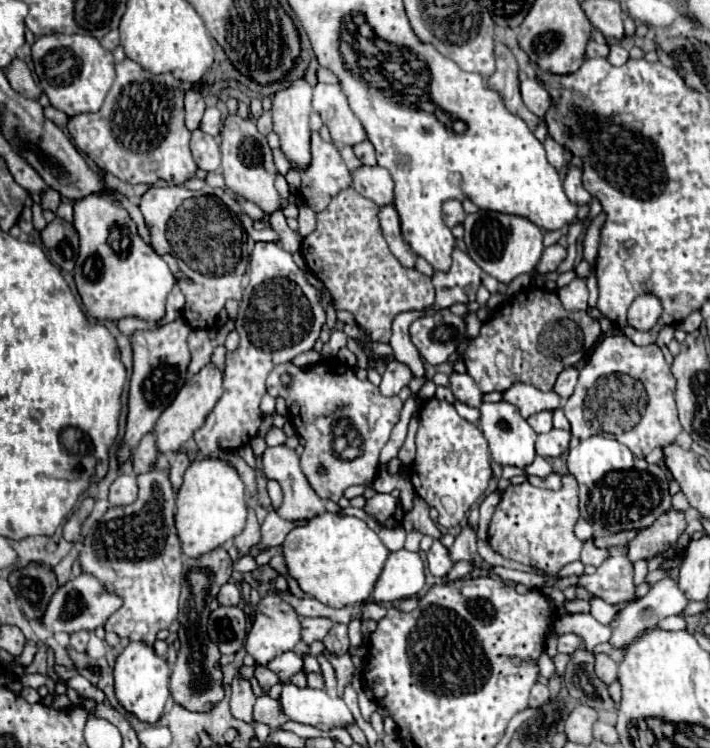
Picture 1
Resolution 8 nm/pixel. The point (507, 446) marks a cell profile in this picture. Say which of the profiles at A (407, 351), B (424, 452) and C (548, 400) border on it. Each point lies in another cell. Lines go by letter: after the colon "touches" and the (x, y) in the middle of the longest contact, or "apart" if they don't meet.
A: apart
B: touches (486, 440)
C: touches (517, 407)

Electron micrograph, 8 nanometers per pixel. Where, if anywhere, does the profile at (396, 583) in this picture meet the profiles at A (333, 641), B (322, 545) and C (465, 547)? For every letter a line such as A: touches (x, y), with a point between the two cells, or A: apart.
A: apart
B: touches (378, 575)
C: apart

